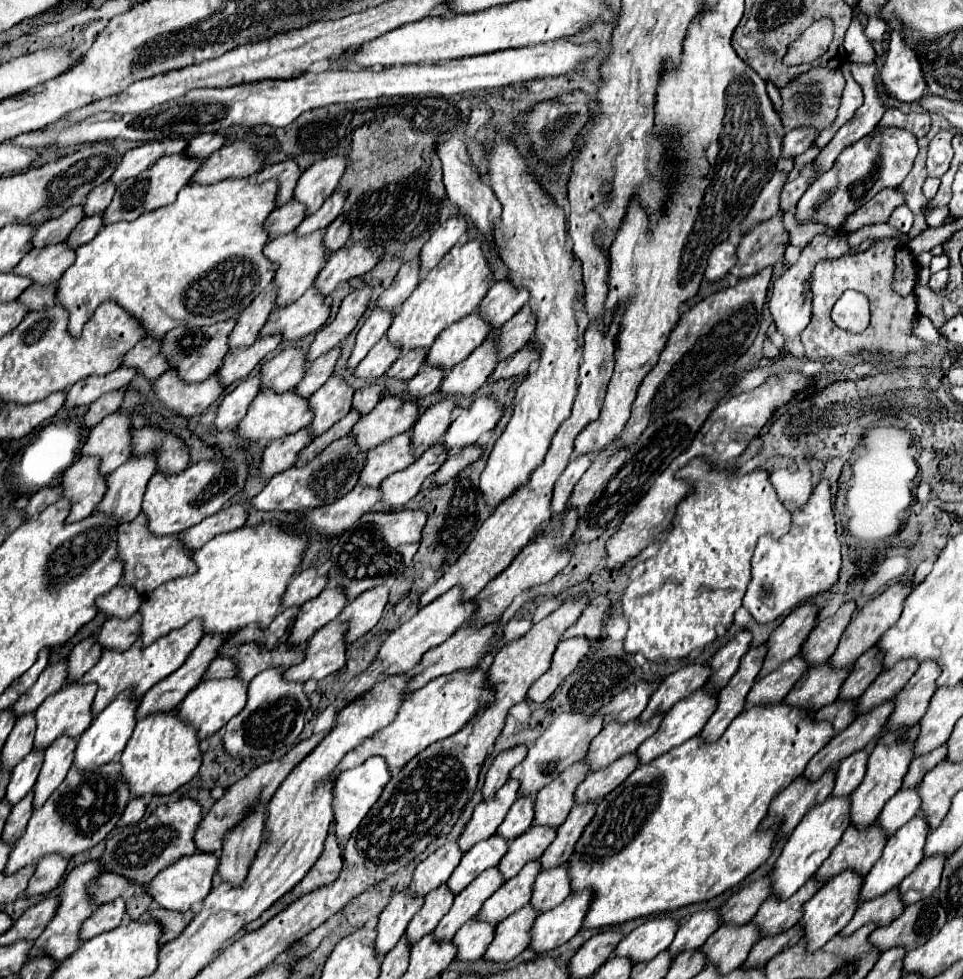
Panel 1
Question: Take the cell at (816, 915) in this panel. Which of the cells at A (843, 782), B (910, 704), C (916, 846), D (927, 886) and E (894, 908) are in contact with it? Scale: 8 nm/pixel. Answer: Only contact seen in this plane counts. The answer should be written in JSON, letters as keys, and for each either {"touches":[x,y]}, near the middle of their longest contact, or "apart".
{"A":"apart","B":"apart","C":{"touches":[862,887]},"D":"apart","E":{"touches":[851,918]}}

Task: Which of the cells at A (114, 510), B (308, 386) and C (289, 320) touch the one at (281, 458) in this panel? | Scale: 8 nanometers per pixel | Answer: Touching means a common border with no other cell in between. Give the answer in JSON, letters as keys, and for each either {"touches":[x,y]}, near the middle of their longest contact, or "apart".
{"A":"apart","B":"apart","C":"apart"}

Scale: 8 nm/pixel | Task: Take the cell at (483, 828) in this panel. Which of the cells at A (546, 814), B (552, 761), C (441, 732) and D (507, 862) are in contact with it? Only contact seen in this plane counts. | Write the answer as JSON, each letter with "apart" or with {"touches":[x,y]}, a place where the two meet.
{"A":"apart","B":{"touches":[519,783]},"C":"apart","D":"apart"}

